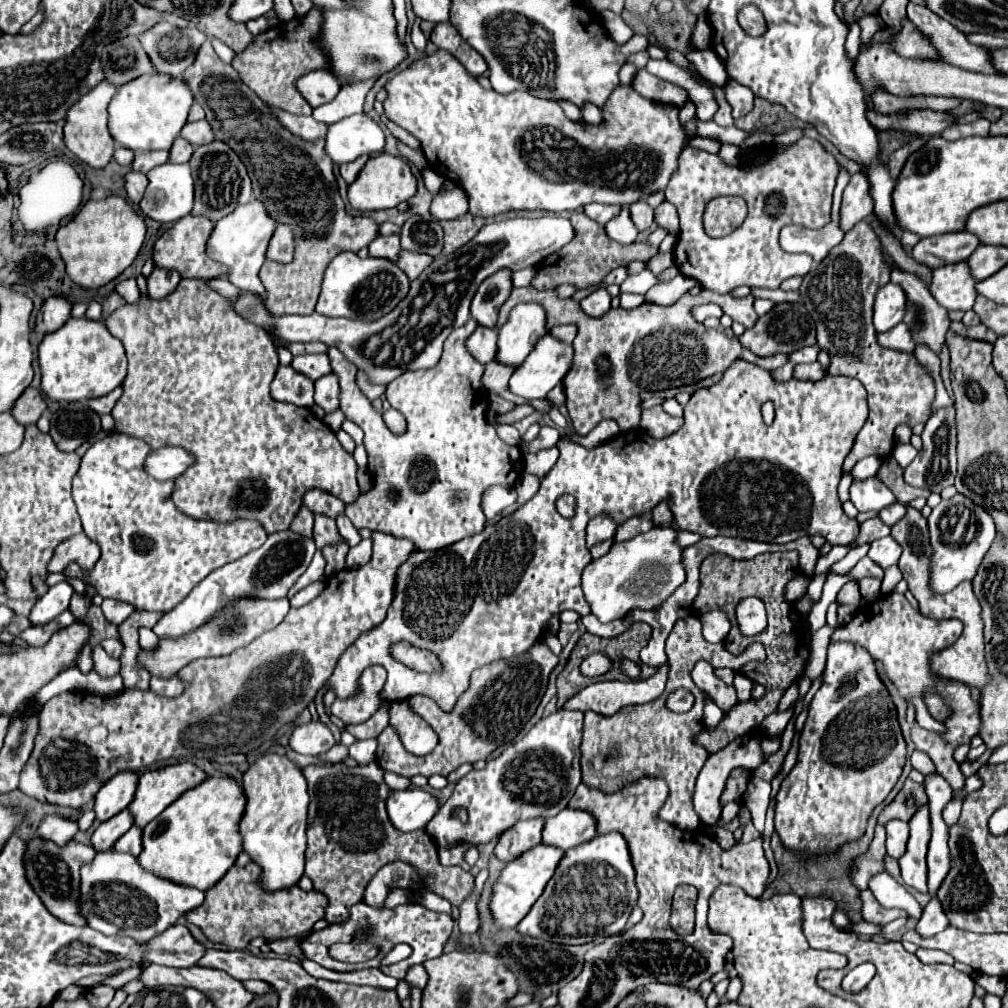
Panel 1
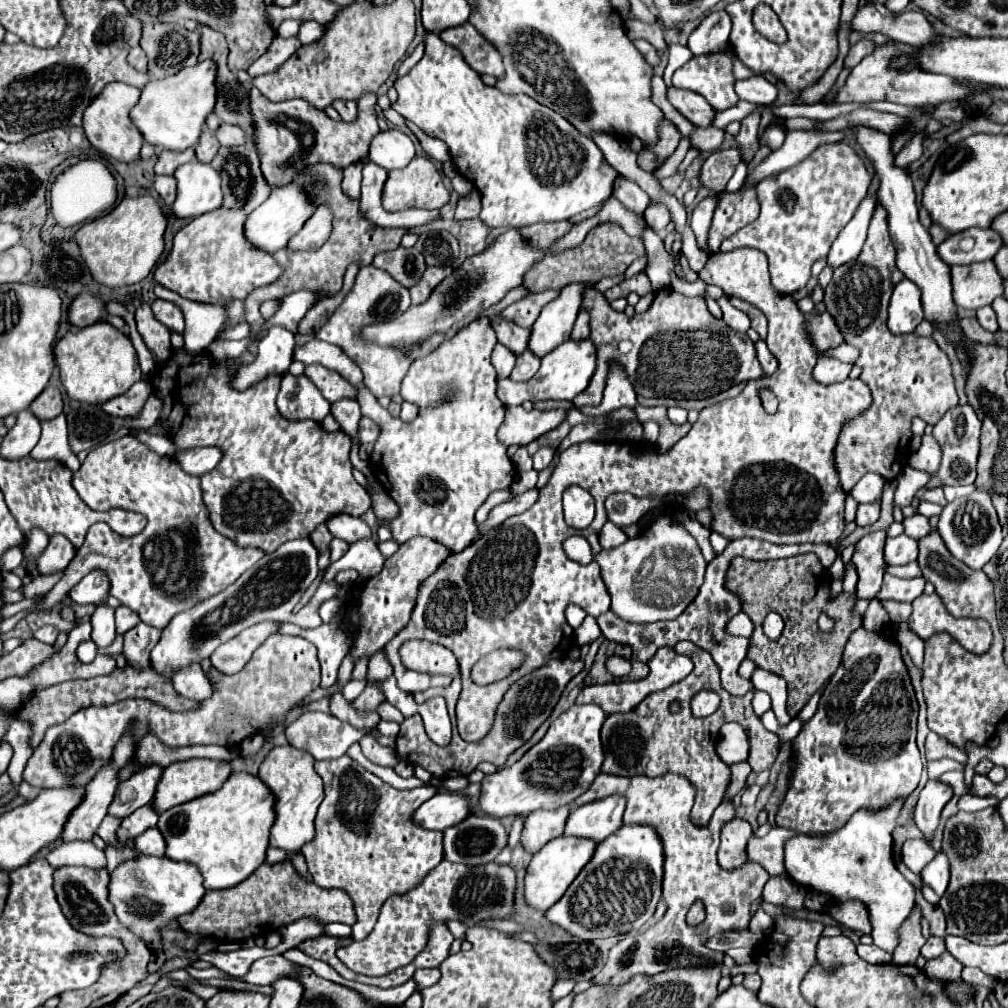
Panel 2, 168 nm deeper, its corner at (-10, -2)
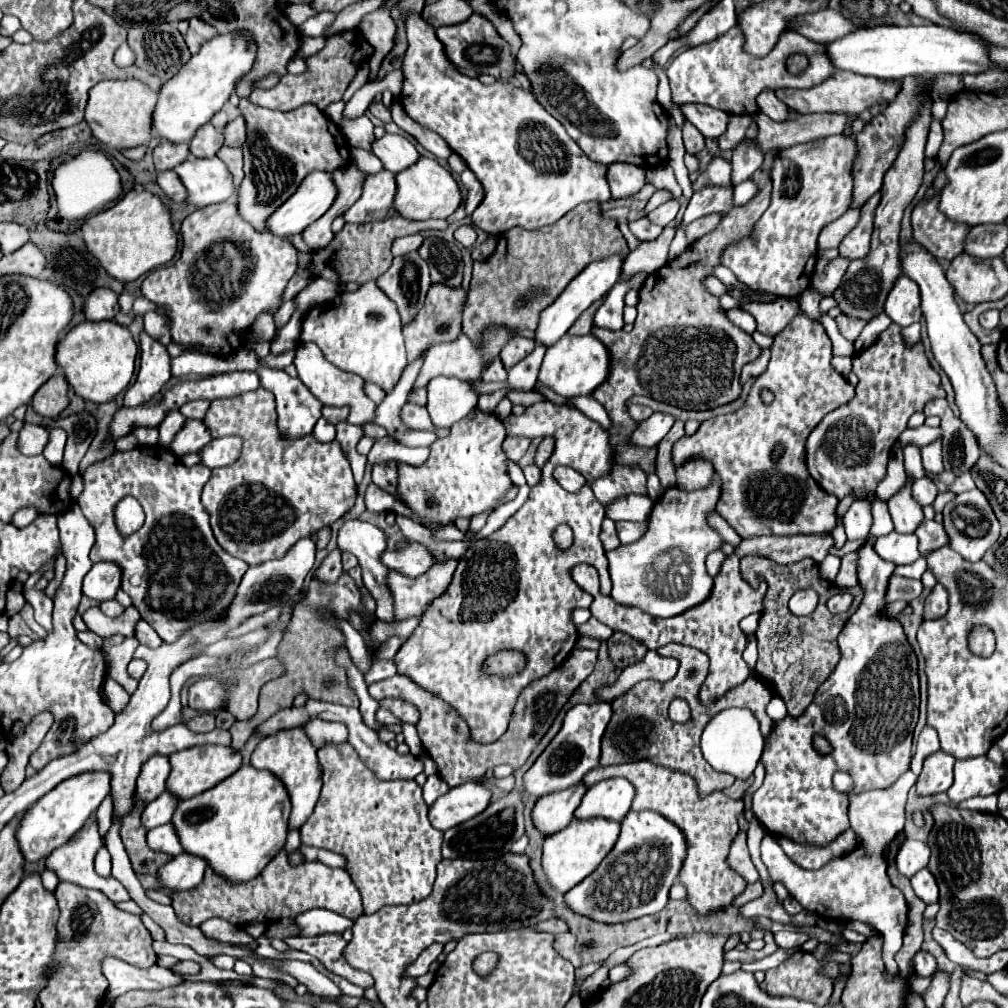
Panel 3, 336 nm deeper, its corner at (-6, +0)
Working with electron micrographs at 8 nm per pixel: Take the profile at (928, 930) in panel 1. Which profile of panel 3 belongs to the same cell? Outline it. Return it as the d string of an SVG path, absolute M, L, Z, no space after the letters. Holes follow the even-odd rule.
M917 952L915 954L915 972L921 978L931 978L937 972L935 958L931 954L927 954L927 952Z

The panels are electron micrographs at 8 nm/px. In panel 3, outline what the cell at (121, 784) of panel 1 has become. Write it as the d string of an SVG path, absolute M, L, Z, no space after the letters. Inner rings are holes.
M157 756L151 758L149 762L143 764L143 770L137 778L137 788L135 788L135 796L151 802L155 800L161 792L165 792L165 780L171 772L171 764L167 756Z

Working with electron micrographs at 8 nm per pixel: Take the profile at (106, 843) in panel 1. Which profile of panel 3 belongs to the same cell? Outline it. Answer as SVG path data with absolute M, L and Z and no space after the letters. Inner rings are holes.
M163 792L159 798L147 804L141 822L145 828L155 828L161 824L167 824L171 820L171 814L175 812L175 806L179 804L179 798L173 796L171 792Z

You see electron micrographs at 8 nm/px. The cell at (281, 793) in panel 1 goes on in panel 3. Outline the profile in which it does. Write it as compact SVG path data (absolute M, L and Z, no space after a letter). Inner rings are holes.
M297 726L297 728L289 728L289 730L279 730L271 736L265 736L255 752L251 754L251 764L259 770L269 770L273 772L279 780L283 780L289 796L291 796L291 816L289 816L289 830L295 830L299 826L303 826L303 822L309 818L311 810L315 808L317 800L319 800L319 792L321 792L321 766L317 760L317 748L313 746L313 742L307 738L305 728Z

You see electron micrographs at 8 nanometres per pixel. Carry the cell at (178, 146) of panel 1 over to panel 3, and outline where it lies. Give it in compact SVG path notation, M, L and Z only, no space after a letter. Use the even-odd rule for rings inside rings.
M205 124L197 130L191 140L191 154L195 158L213 158L217 150L223 146L223 132L219 132L213 124Z

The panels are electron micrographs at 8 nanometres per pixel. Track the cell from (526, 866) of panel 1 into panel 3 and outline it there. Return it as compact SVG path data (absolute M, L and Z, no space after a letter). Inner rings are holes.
M573 818L567 828L547 836L543 844L543 870L549 882L561 892L567 892L573 886L577 886L583 878L587 878L587 874L591 874L599 866L601 858L605 858L611 852L611 846L615 846L617 842L619 830L621 824L611 822L607 818Z

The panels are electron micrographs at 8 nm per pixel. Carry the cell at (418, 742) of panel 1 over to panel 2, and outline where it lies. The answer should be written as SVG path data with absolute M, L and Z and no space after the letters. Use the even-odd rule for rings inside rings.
M389 702L381 704L377 712L379 712L379 716L381 716L383 720L389 720L389 722L403 722L403 714L401 714L395 706L391 706Z

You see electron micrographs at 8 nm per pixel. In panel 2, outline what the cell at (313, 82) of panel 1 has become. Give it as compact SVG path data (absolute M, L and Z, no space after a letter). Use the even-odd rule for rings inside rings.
M335 100L335 104L331 104L331 106L341 114L341 118L345 122L355 120L355 116L357 116L357 102L353 102L353 100Z

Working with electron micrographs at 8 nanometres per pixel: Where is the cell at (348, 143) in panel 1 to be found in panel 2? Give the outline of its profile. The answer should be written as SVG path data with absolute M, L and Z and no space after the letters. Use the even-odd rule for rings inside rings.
M395 128L379 130L371 138L367 156L371 162L375 162L377 166L383 166L385 170L403 168L415 156L415 146L409 136L405 136L403 132Z

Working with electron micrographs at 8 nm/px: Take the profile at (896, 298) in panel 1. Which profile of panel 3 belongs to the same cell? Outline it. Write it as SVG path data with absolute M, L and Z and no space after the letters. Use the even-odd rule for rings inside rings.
M899 276L887 296L885 312L899 326L909 326L913 322L919 322L921 320L919 286L911 278Z

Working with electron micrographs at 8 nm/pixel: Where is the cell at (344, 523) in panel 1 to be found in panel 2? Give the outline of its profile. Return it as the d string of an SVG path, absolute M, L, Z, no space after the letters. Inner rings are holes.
M373 538L371 540L357 540L355 544L351 544L351 548L347 550L347 554L343 558L339 558L337 562L333 562L329 566L322 582L333 580L339 570L357 570L361 578L367 578L367 576L371 578L381 572L383 562L385 562L385 558L379 554Z

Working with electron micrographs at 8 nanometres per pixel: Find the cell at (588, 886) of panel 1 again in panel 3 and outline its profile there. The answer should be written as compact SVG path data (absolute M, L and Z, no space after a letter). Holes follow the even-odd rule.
M653 810L629 812L621 822L615 848L591 876L567 892L565 900L577 914L605 924L657 914L669 902L669 890L679 876L679 866L683 866L685 856L687 842L683 842L683 830L679 830L679 826L673 826L673 822L667 822L667 818Z

